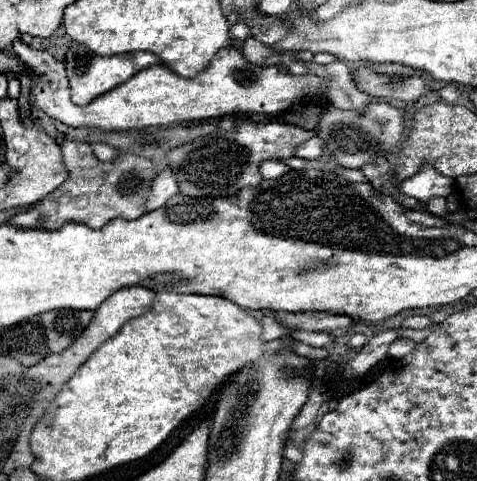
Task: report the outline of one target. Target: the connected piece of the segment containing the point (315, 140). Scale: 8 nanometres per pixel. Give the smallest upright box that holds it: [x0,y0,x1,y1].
[295,135,325,159]

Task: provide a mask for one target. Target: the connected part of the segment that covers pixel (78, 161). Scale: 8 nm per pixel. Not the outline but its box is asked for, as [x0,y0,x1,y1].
[11,141,155,229]

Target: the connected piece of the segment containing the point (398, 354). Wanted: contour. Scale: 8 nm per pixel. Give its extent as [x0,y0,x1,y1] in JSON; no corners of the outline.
[387,339,417,359]

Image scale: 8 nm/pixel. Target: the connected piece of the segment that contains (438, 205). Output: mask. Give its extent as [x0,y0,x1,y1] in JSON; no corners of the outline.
[427,197,447,217]

